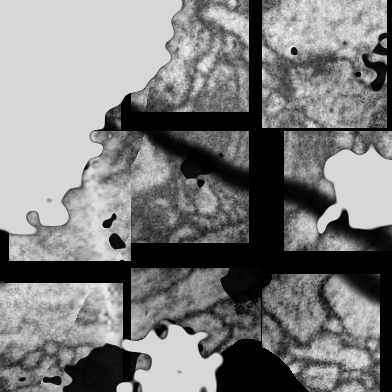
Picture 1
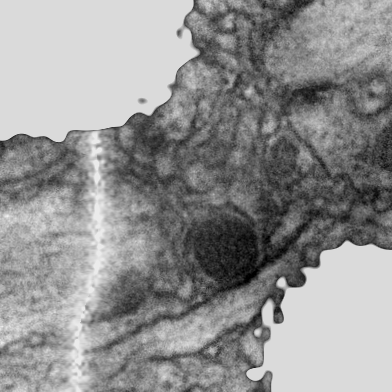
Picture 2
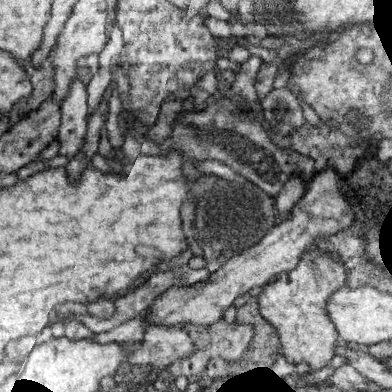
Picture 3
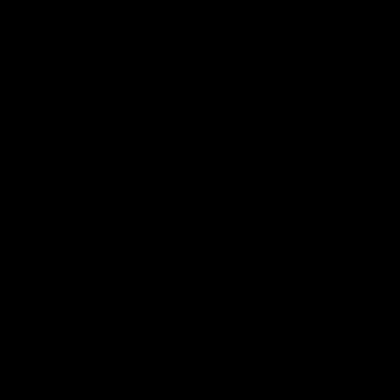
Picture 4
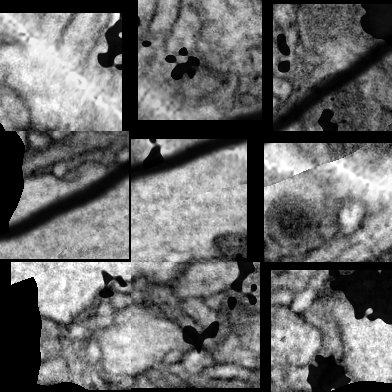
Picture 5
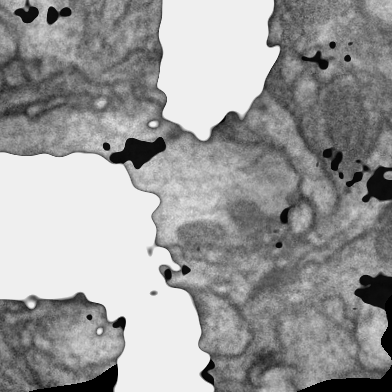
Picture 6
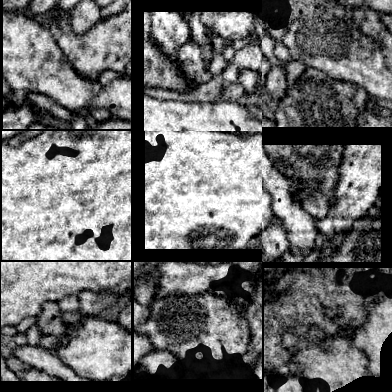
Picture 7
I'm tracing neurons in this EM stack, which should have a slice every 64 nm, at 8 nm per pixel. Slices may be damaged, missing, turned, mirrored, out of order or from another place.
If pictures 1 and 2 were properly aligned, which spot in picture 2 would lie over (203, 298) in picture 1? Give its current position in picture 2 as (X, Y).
(167, 347)

